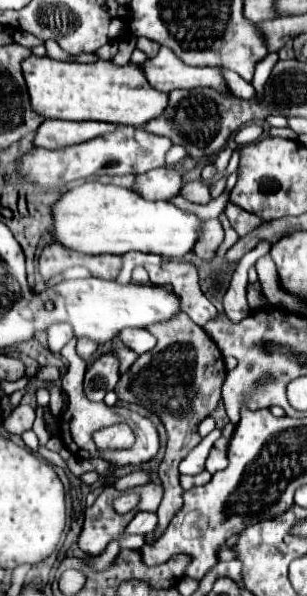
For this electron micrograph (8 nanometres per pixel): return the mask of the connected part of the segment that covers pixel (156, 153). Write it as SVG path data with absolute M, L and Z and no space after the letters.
M117 126L115 132L63 148L63 150L45 150L35 148L31 154L23 156L21 172L29 178L39 182L41 186L59 188L73 180L87 180L93 176L123 176L123 174L143 174L153 168L165 166L165 156L171 150L171 140L145 132L143 128L127 128Z

